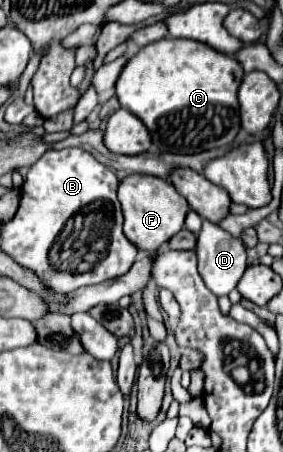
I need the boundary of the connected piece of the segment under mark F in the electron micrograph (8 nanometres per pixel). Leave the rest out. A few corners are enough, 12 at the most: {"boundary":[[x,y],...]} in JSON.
{"boundary":[[131,174],[117,194],[123,232],[157,252],[189,204],[167,180]]}

